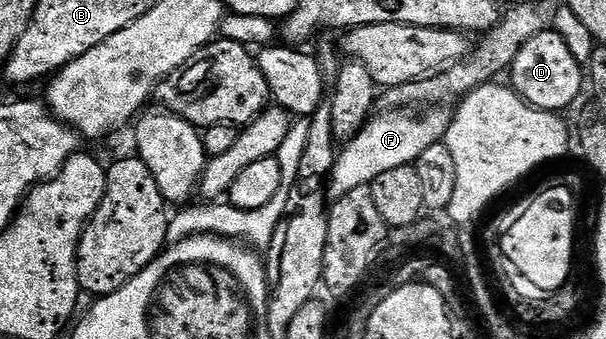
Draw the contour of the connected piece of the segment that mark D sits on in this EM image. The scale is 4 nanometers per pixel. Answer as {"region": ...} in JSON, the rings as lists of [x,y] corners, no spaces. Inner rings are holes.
{"region":[[[547,29],[536,33],[536,37],[526,42],[520,53],[516,53],[516,61],[512,61],[508,72],[508,83],[529,107],[558,113],[563,110],[561,107],[570,107],[577,101],[582,83],[584,87],[584,67],[576,61],[576,57],[572,57],[560,33]]]}

